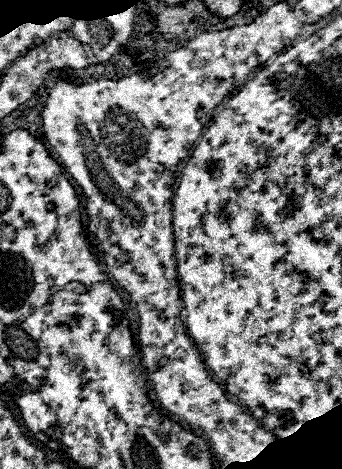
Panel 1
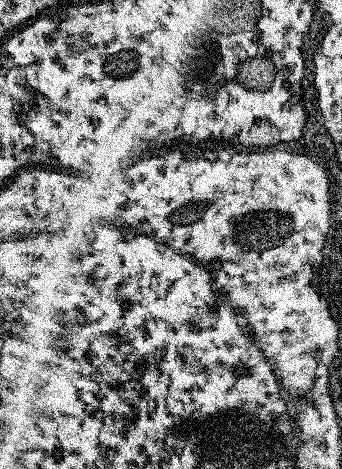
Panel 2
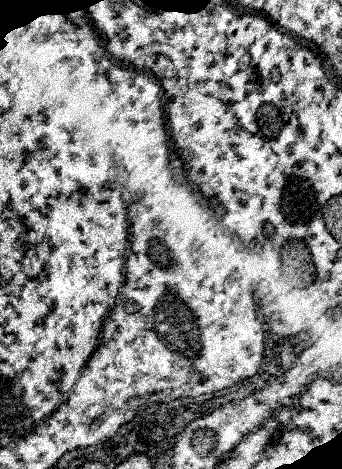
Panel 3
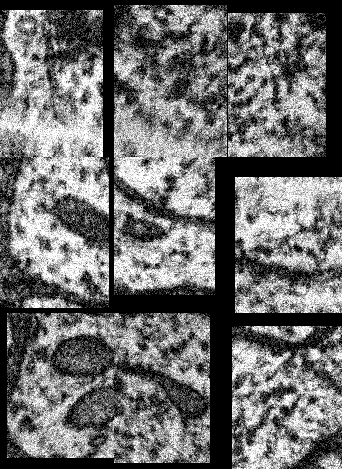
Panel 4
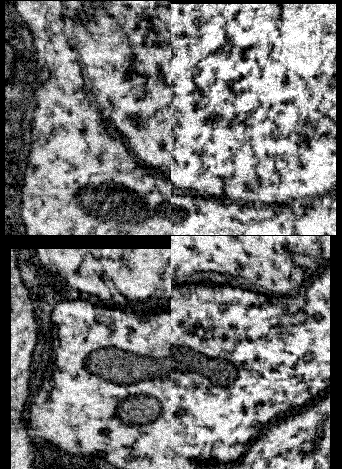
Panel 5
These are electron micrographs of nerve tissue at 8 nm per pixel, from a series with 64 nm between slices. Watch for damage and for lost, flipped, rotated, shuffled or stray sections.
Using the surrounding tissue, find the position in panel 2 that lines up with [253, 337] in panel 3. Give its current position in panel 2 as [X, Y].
[285, 164]

